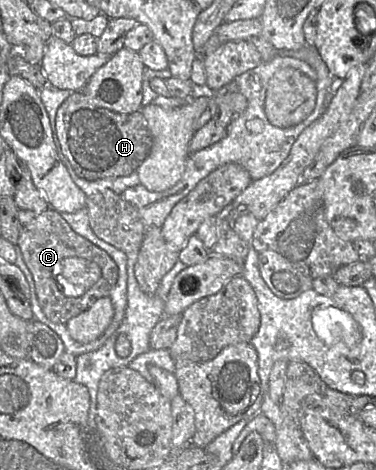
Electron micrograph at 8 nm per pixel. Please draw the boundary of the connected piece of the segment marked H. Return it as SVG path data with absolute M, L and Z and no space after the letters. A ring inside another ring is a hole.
M75 92L58 108L54 136L76 175L88 181L130 175L146 160L153 146L152 133L141 111L116 113L97 106L84 92Z

